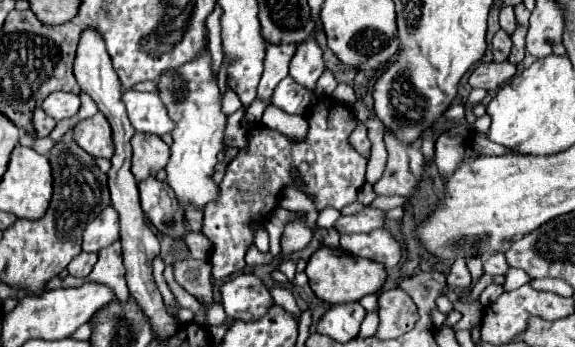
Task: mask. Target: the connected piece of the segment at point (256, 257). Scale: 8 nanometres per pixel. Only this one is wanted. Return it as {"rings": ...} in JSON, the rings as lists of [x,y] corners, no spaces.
{"rings":[[[252,246],[252,250],[248,252],[248,256],[246,256],[246,264],[248,266],[260,266],[260,264],[268,264],[272,260],[272,256],[270,254],[262,254],[262,252],[258,252],[258,248],[256,246]]]}

